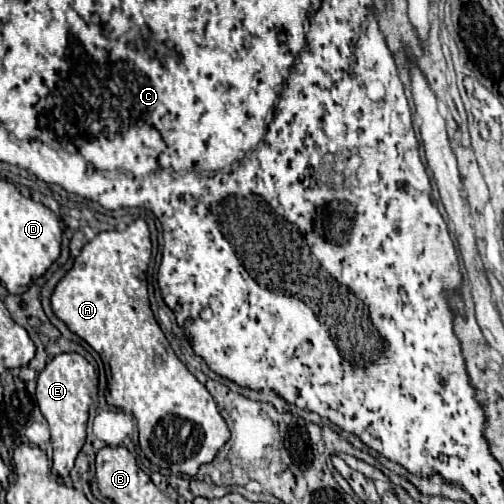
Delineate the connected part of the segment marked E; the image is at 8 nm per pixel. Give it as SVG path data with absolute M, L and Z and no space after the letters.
M59 354L45 366L45 370L38 375L36 381L35 399L51 428L51 471L59 474L61 478L69 478L73 462L85 444L91 394L97 386L96 369L81 354Z

